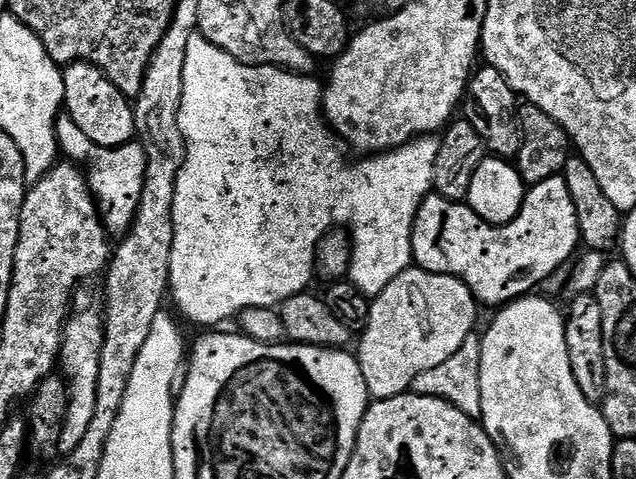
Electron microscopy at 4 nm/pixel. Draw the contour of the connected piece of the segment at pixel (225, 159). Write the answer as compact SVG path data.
M201 34L188 38L188 52L184 54L182 97L178 111L178 130L182 135L186 156L183 158L180 174L176 178L176 190L172 198L174 237L170 254L168 292L172 300L174 296L175 306L194 324L218 326L221 325L218 324L221 320L233 321L239 312L249 308L277 309L291 291L290 260L298 260L301 256L309 257L319 238L335 226L348 226L350 233L348 280L363 296L367 298L379 296L401 272L411 267L414 220L418 216L420 206L432 192L436 154L440 150L439 137L434 134L419 136L417 140L409 140L399 148L391 148L389 152L379 152L369 158L358 158L355 164L346 164L345 154L337 148L337 144L340 144L339 137L324 123L322 111L324 88L321 83L318 85L314 78L310 74L287 72L284 68L241 64L239 60L233 60L228 53L221 52L217 44L209 44Z

